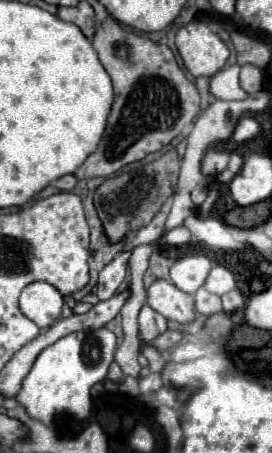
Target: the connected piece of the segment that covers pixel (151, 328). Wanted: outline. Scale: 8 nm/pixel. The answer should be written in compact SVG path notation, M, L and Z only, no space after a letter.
M143 305L139 313L139 339L143 343L149 343L165 331L167 331L167 319L157 311L153 311L149 305Z

